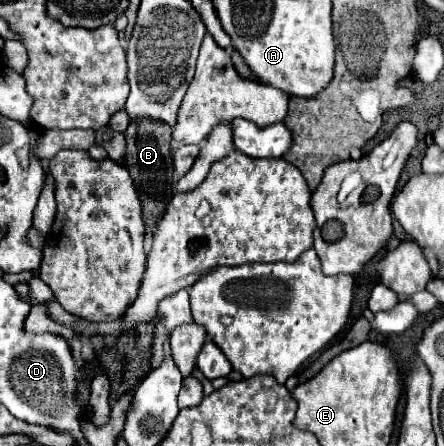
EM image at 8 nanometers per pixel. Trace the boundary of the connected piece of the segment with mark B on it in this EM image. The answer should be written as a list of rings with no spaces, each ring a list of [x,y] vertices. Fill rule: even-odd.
[[[131,121],[125,131],[127,141],[127,153],[123,165],[133,177],[133,183],[139,191],[141,209],[143,209],[143,223],[147,233],[153,231],[153,225],[161,221],[161,213],[169,207],[169,201],[173,197],[173,185],[175,185],[175,169],[173,169],[173,157],[171,157],[171,127],[159,121]]]

